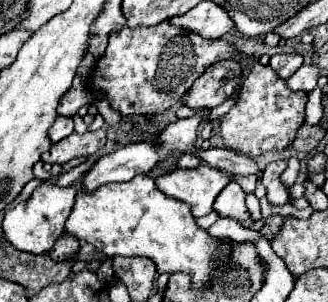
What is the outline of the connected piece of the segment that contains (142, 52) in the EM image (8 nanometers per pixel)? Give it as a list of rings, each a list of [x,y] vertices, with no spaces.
[[[170,20],[154,28],[122,28],[110,34],[106,54],[96,62],[88,86],[104,92],[106,100],[122,116],[160,114],[174,106],[210,64],[226,58],[240,60],[238,52],[226,40],[206,40],[196,32],[182,32],[182,28],[174,28]]]

